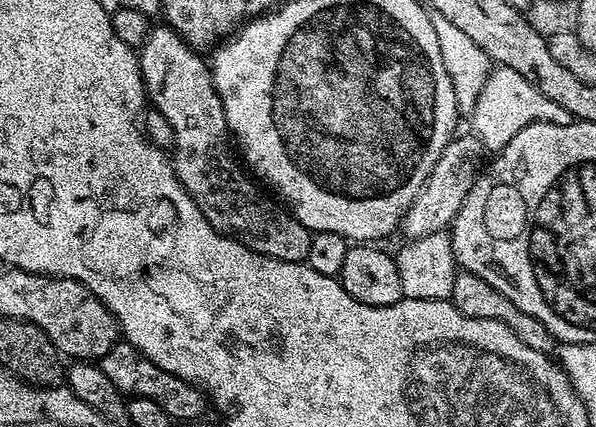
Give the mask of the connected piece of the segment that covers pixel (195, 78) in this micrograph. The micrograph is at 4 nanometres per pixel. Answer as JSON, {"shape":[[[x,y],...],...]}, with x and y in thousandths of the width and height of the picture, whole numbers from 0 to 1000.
{"shape":[[[268,54],[252,66],[242,101],[233,108],[230,136],[248,244],[273,269],[280,269],[287,302],[292,307],[287,375],[300,429],[315,447],[320,466],[327,466],[334,494],[341,494],[347,522],[354,522],[354,532],[361,532],[364,546],[374,548],[376,555],[393,555],[401,569],[421,578],[421,588],[435,588],[450,602],[477,611],[517,614],[525,546],[515,532],[508,532],[508,522],[502,522],[502,513],[495,513],[490,499],[473,487],[456,459],[443,461],[424,436],[426,417],[401,384],[393,342],[388,337],[381,269],[374,260],[374,241],[357,192],[357,173],[346,136],[342,143],[336,129],[339,126],[320,110],[289,61]]]}

